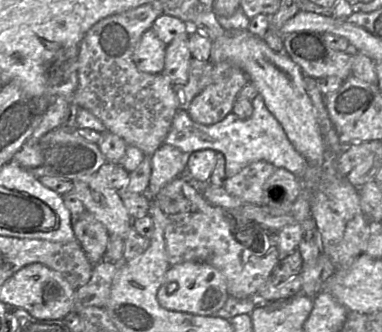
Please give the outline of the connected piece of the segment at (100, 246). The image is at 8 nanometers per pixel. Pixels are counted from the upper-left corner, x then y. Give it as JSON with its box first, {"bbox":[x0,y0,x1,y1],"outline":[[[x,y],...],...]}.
{"bbox":[72,211,110,265],"outline":[[[85,211],[72,219],[72,227],[76,240],[80,243],[90,263],[95,265],[102,261],[110,235],[103,224],[91,213]]]}

